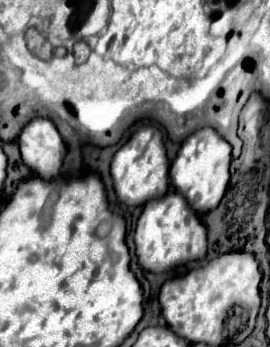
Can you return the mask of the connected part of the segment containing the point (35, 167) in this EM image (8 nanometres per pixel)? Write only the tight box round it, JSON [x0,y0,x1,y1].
[17,119,65,181]

